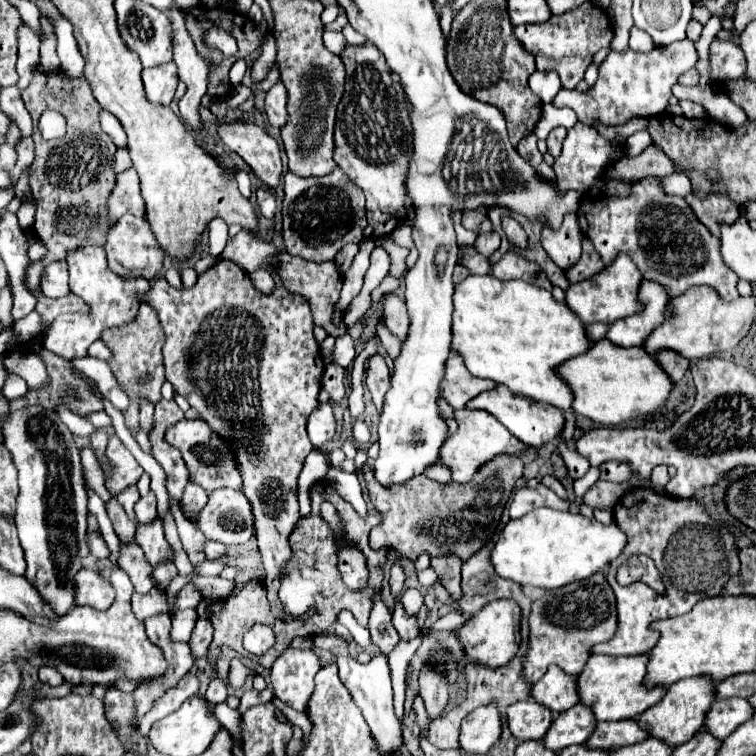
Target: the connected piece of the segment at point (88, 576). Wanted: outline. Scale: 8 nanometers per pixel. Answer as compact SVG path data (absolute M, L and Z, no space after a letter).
M82 568L76 574L76 604L92 606L96 610L106 610L114 602L114 588L106 576L98 570Z

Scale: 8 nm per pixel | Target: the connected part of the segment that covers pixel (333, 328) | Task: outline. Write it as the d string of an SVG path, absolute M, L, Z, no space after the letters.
M282 252L280 254L280 270L278 270L278 276L282 278L286 290L290 294L300 294L308 300L310 304L310 310L312 310L312 316L314 316L314 324L316 326L322 326L330 336L338 338L346 332L346 326L343 321L340 324L334 324L332 322L332 316L336 312L336 304L340 300L340 288L342 288L342 278L338 274L338 270L334 268L336 264L334 262L326 262L326 264L314 264L314 262L308 262L308 260L302 260L298 256L290 256L288 252Z

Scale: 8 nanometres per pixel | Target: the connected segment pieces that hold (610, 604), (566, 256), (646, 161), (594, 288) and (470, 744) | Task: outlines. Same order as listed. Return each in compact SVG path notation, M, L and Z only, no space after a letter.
M602 572L590 576L590 580L578 580L578 584L566 584L566 588L550 590L532 604L530 652L524 660L524 678L528 682L538 682L550 664L560 666L568 674L582 672L582 666L586 666L590 656L590 648L598 642L610 640L616 630L616 598Z
M566 214L560 228L542 228L540 242L548 256L566 270L580 258L580 240L584 238L576 214Z
M650 144L642 154L634 156L634 158L630 158L630 156L620 158L608 170L608 176L614 176L614 178L626 180L626 182L634 182L648 174L670 176L676 172L678 172L678 168L674 168L674 164L670 164L670 158L664 152L658 152L658 148L654 148L654 144Z
M620 252L614 258L614 264L604 266L602 272L598 272L598 276L570 284L570 288L566 290L566 304L570 306L572 312L576 312L580 316L580 320L584 324L592 324L592 322L612 324L614 320L632 316L634 312L640 310L640 304L638 304L638 298L636 298L640 280L642 280L642 274L638 272L638 268L630 260L630 256Z
M486 704L470 712L462 720L460 746L468 754L486 754L492 746L498 744L502 734L500 712L496 704Z

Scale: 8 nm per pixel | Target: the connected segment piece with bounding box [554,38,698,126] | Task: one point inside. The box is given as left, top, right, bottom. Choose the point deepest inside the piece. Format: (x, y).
(629, 84)

